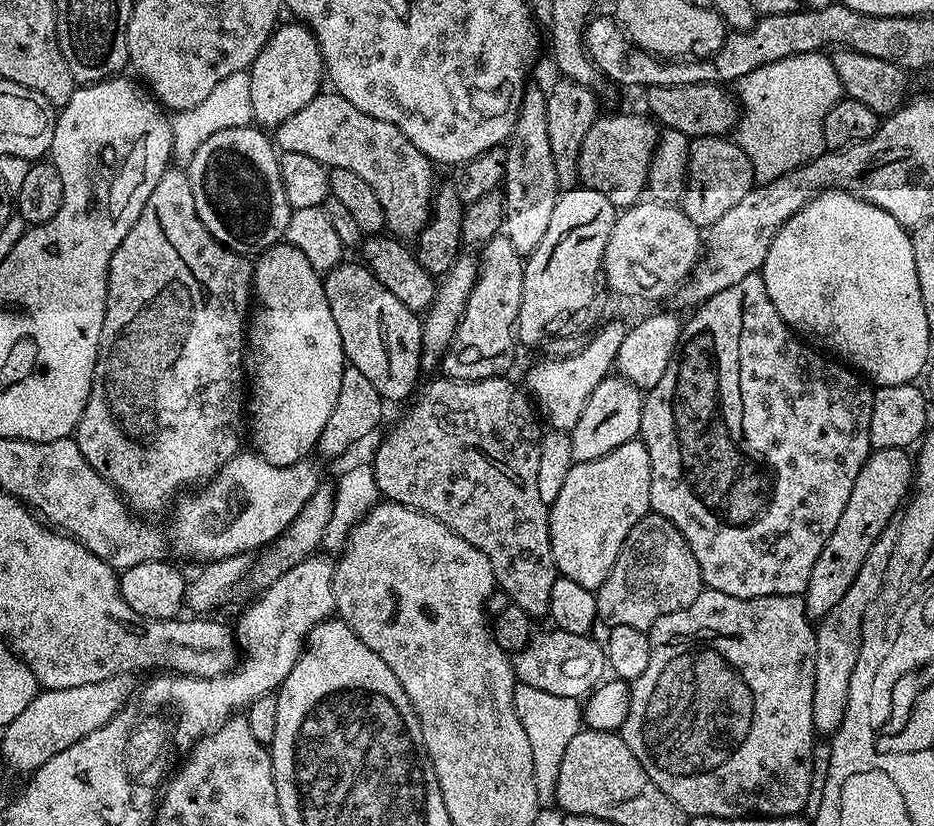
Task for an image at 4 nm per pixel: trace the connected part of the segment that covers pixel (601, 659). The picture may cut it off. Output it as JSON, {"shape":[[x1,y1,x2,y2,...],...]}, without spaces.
{"shape":[[551,631,541,636,533,635,527,646,511,657,517,681,526,686,534,686,536,690,546,690,548,694,562,694,562,698,580,700,587,697,606,676,606,657,601,641,592,640,591,635]]}

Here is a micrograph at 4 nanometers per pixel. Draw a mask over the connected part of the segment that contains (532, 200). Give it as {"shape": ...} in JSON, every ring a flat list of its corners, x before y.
{"shape":[[525,87,522,102,518,110,516,125,506,144,504,154,504,227,503,235,514,242,514,250,527,258,542,242,550,223,550,214,554,214,554,206,558,189,554,174,554,154,550,154,550,138,546,130,545,89]]}

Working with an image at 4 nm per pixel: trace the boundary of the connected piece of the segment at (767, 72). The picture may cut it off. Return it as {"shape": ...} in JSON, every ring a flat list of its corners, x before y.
{"shape":[[824,52,794,54,758,66,735,85,742,111,734,129,735,143,746,154,756,184,765,184,826,151,824,123,826,114,842,99,838,70]]}

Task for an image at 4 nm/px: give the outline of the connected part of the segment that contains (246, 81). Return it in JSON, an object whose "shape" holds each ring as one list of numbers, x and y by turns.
{"shape":[[247,71,230,74,230,78,222,78,214,90,206,97,206,102,198,102,185,112,177,112,172,121,172,159,177,168,187,169,188,163,194,158,198,146,210,138,210,134,218,134,218,130,231,128,247,128,253,123,252,107,250,106,250,78]]}

